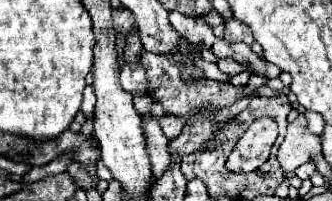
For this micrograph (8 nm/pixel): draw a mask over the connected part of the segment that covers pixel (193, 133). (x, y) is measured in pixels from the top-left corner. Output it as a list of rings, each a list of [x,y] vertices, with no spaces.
[[[141,50],[141,58],[139,58],[141,66],[147,72],[147,82],[151,90],[151,96],[163,106],[163,110],[167,114],[175,114],[181,118],[187,118],[181,134],[173,140],[169,140],[169,152],[171,154],[193,154],[197,150],[203,150],[207,146],[213,146],[217,142],[217,134],[229,126],[231,120],[227,122],[217,122],[213,118],[213,112],[221,110],[223,106],[231,106],[233,102],[243,98],[243,90],[245,86],[233,86],[229,82],[215,82],[215,80],[189,80],[185,82],[181,78],[183,74],[183,64],[171,56],[171,54],[153,54],[147,50]]]

